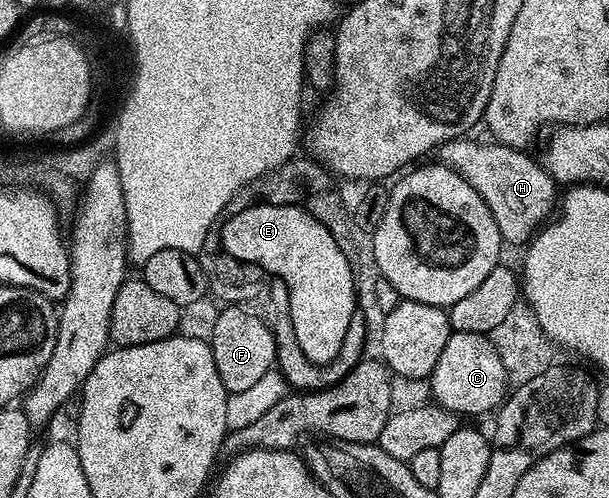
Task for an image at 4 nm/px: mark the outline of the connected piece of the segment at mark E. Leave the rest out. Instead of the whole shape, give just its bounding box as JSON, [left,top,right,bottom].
[221,205,357,366]

